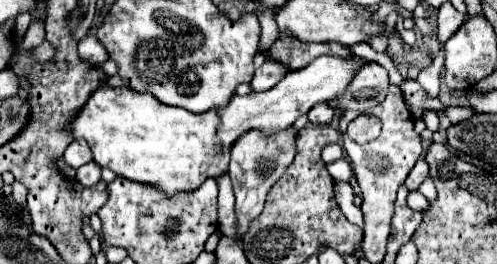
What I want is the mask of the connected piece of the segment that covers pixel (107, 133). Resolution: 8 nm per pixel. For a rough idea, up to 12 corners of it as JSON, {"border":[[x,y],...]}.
{"border":[[320,55],[272,91],[190,113],[98,87],[66,123],[116,175],[194,191],[248,129],[290,127],[348,89]]}

